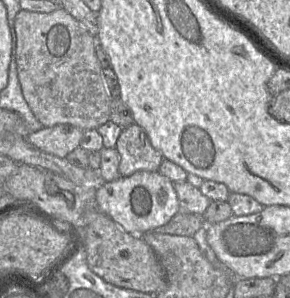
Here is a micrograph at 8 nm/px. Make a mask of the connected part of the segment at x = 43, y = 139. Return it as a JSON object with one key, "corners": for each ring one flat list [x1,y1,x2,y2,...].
{"corners":[[55,125,30,132,27,141,43,152,65,158,80,146,84,130,72,125]]}

